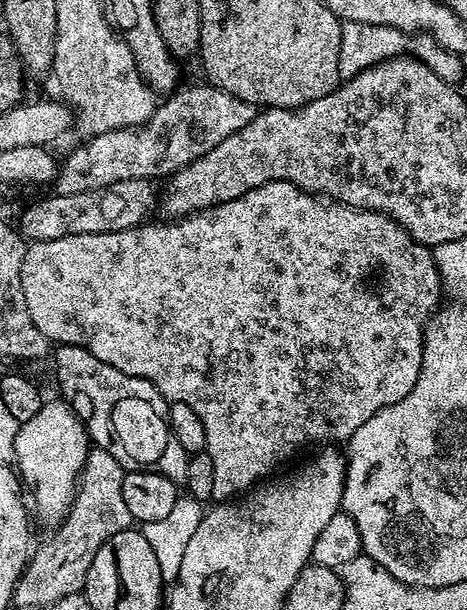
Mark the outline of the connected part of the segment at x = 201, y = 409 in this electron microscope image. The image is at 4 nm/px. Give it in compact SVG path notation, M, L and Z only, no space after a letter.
M271 182L271 183L270 183L270 184L262 184L262 185L261 185L261 186L259 186L259 187L258 187L258 188L254 188L254 189L253 189L253 190L248 190L248 191L246 191L246 193L245 193L245 194L243 194L243 195L242 195L242 196L238 196L238 197L237 197L237 198L235 198L235 199L234 199L234 200L230 200L230 201L229 201L229 202L223 202L223 203L222 203L222 204L218 204L218 205L217 205L217 206L212 206L212 207L210 207L210 208L209 208L209 209L208 209L208 210L199 210L199 211L198 211L198 213L197 213L197 214L190 214L190 215L188 215L188 217L187 217L187 218L182 218L182 219L179 219L179 220L172 220L172 221L169 221L169 222L168 222L168 223L167 223L167 224L164 224L164 225L168 225L168 226L148 226L148 225L149 225L149 224L141 224L141 225L138 225L138 226L135 226L135 227L134 227L134 228L130 228L130 229L129 229L129 230L119 230L119 231L118 231L118 232L106 232L106 233L105 233L105 234L67 234L67 235L66 235L66 236L62 236L62 237L61 237L61 238L59 238L59 239L58 239L58 240L46 240L46 241L45 241L45 242L33 242L33 243L31 243L31 245L29 245L29 246L28 246L28 247L27 247L27 249L25 249L25 251L24 251L24 259L23 259L23 260L22 260L22 272L21 272L21 273L20 273L20 279L21 279L21 280L22 280L22 296L26 296L26 312L30 312L30 320L34 320L34 328L38 328L38 332L42 332L42 336L43 336L43 337L44 337L44 338L47 338L47 339L48 339L48 341L49 341L49 343L52 343L52 344L59 344L59 345L62 345L62 346L81 346L81 347L82 347L82 348L86 348L86 349L87 349L87 350L88 350L88 351L89 351L89 352L90 352L90 355L92 355L92 356L94 356L94 357L97 357L97 358L98 358L98 360L100 360L100 361L101 361L101 362L103 362L103 363L104 363L104 364L110 364L110 367L111 367L111 368L116 368L116 369L117 369L117 370L119 370L119 372L124 372L124 373L126 373L126 374L127 374L127 376L134 376L134 377L141 377L141 378L142 378L142 380L148 380L148 381L149 381L149 382L150 382L150 384L152 384L152 385L154 385L154 386L156 386L156 388L157 388L157 391L158 391L158 392L159 392L159 393L160 393L160 395L161 395L161 396L162 396L162 397L164 397L164 398L165 398L165 399L167 399L167 401L168 401L168 402L169 402L169 403L174 403L174 402L181 402L181 403L182 403L182 404L186 404L186 408L190 408L190 409L191 409L191 410L192 410L192 411L193 411L193 412L194 412L194 416L198 416L198 420L202 420L202 428L206 428L206 452L207 452L207 454L208 454L208 455L209 455L209 456L210 456L210 460L214 460L214 492L213 492L213 493L212 493L212 496L213 496L213 499L216 499L216 500L232 500L232 499L235 499L235 498L236 498L236 497L237 497L237 496L240 496L240 495L243 495L243 494L244 494L244 493L245 493L245 492L247 492L247 491L249 491L249 490L251 490L251 489L252 489L252 487L253 487L253 486L255 486L255 485L257 485L257 484L259 484L259 483L261 483L261 482L263 482L263 481L265 481L265 479L267 479L267 478L268 478L268 477L269 477L269 475L271 475L271 474L272 474L272 473L273 473L273 471L275 471L275 470L272 470L272 469L274 469L274 468L275 468L275 466L276 466L276 465L278 465L278 464L279 464L279 462L288 462L288 461L290 461L290 460L291 460L291 458L292 458L292 457L294 457L294 456L295 456L295 454L296 454L296 453L298 453L298 452L299 452L299 450L300 450L300 449L302 449L302 448L303 448L303 446L304 446L304 445L306 445L306 444L307 444L307 442L324 442L324 443L320 443L320 444L344 444L344 443L347 443L347 441L348 441L348 439L349 439L349 438L352 438L352 437L353 437L353 436L354 436L354 432L358 432L358 428L362 428L362 424L366 424L366 420L370 420L370 416L374 416L374 415L375 415L375 414L377 414L377 413L378 413L378 411L380 411L380 409L381 409L381 408L382 408L382 407L384 407L384 406L389 406L389 405L390 405L390 404L398 404L398 400L402 400L402 399L403 399L403 398L405 398L405 397L406 397L406 396L410 396L410 388L414 388L414 384L415 384L415 383L416 383L416 381L417 381L417 380L418 380L418 372L419 372L419 371L420 371L420 369L421 369L421 368L422 368L422 352L423 352L423 351L424 351L424 327L425 327L425 326L427 326L427 324L428 324L428 320L429 320L429 318L431 318L431 317L432 317L432 315L433 315L433 314L435 314L435 313L436 313L436 311L437 311L437 309L438 309L438 307L439 307L439 306L440 306L440 305L441 305L441 302L442 302L442 287L441 287L441 285L440 285L440 273L439 273L439 272L438 272L438 268L437 268L437 267L436 267L436 262L435 262L435 261L434 261L434 260L433 260L433 258L432 258L432 250L431 250L431 249L429 249L429 247L426 247L426 246L424 246L424 245L423 245L423 244L421 244L421 243L420 243L420 242L416 242L416 241L414 241L414 239L412 239L412 238L411 238L411 237L410 237L410 235L408 235L408 234L407 234L407 233L406 233L406 231L405 231L405 230L404 230L404 229L402 229L402 228L401 228L401 227L400 227L400 226L399 226L399 225L398 225L398 223L396 223L396 221L395 221L395 220L393 220L393 218L389 218L389 217L388 217L388 215L386 215L386 214L375 214L375 213L374 213L374 212L373 212L373 210L358 210L358 209L356 209L356 207L355 207L355 206L345 206L345 205L343 205L343 204L341 204L341 203L339 203L339 202L337 202L337 201L335 201L335 200L325 200L325 199L324 199L324 198L323 198L323 197L320 197L320 196L317 196L317 195L314 195L314 194L308 194L308 193L306 193L306 192L305 192L305 191L304 191L304 190L299 190L299 189L298 189L298 188L297 188L297 186L295 186L295 185L294 185L294 184L290 184L290 183L289 183L289 182Z

